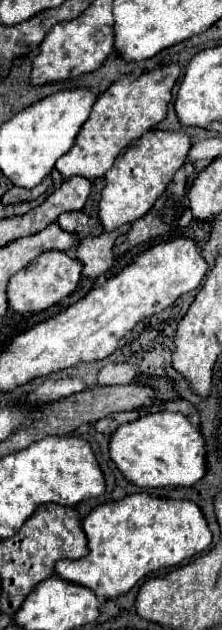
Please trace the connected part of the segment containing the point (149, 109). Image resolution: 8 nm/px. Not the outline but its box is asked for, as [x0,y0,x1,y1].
[55,66,179,180]

